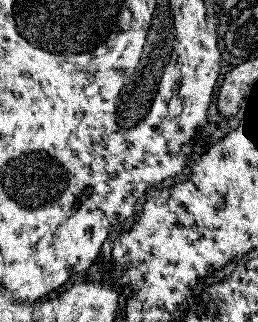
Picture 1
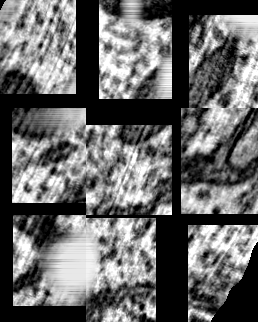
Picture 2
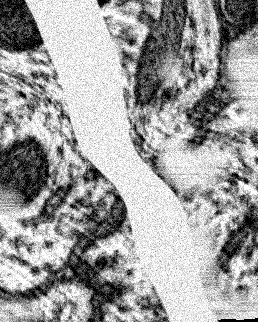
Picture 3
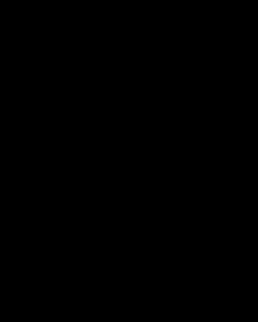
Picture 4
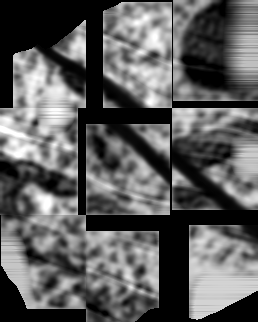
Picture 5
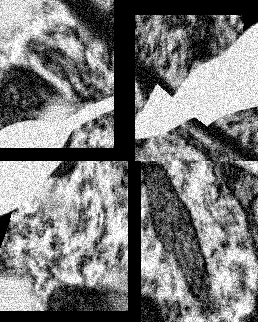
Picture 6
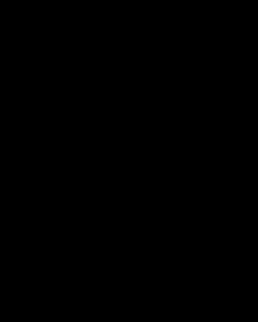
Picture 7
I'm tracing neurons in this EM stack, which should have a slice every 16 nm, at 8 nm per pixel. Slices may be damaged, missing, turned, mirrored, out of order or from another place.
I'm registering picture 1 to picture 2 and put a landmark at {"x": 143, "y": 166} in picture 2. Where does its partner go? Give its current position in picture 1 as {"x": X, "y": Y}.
{"x": 156, "y": 143}

